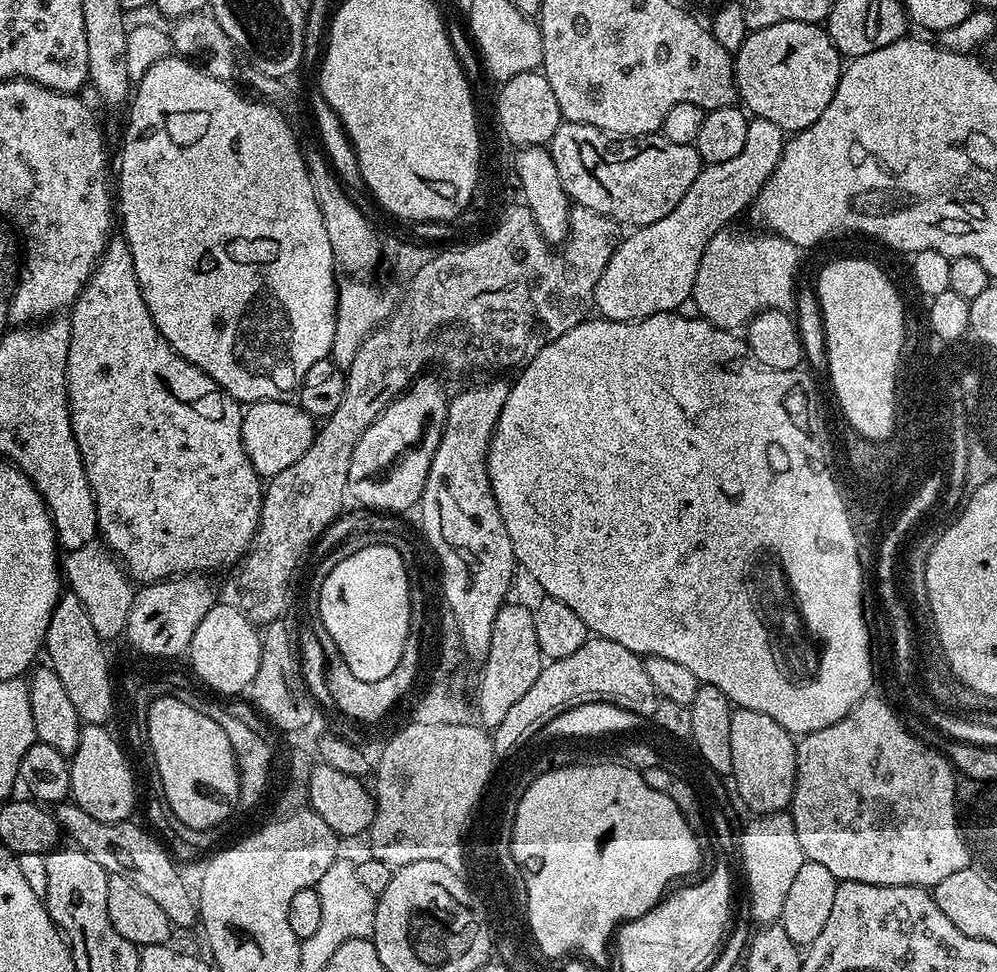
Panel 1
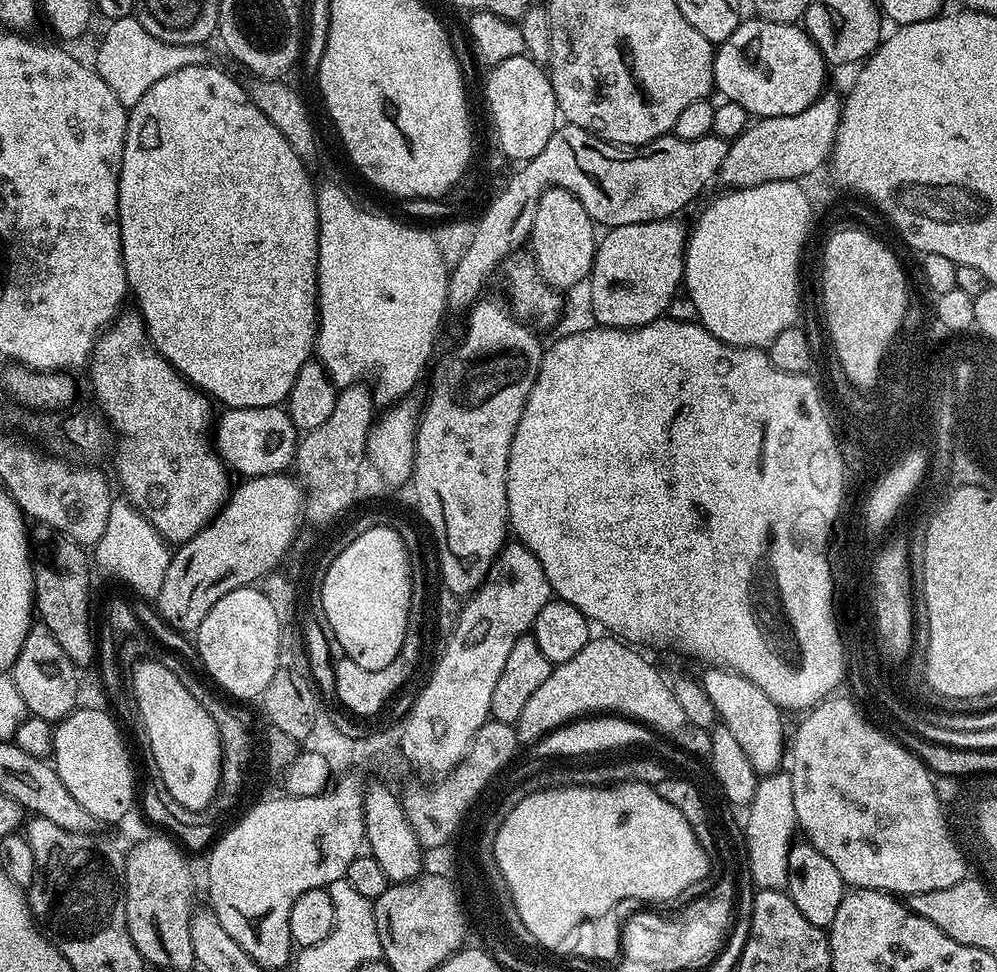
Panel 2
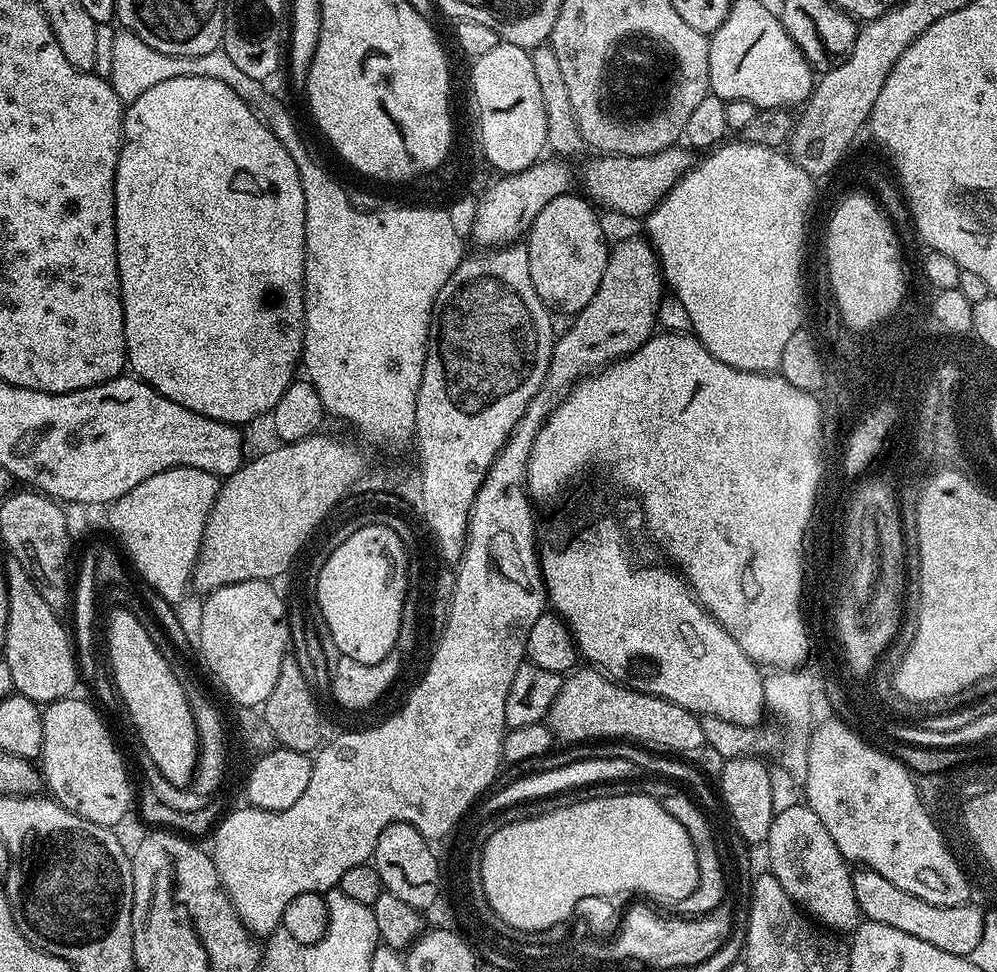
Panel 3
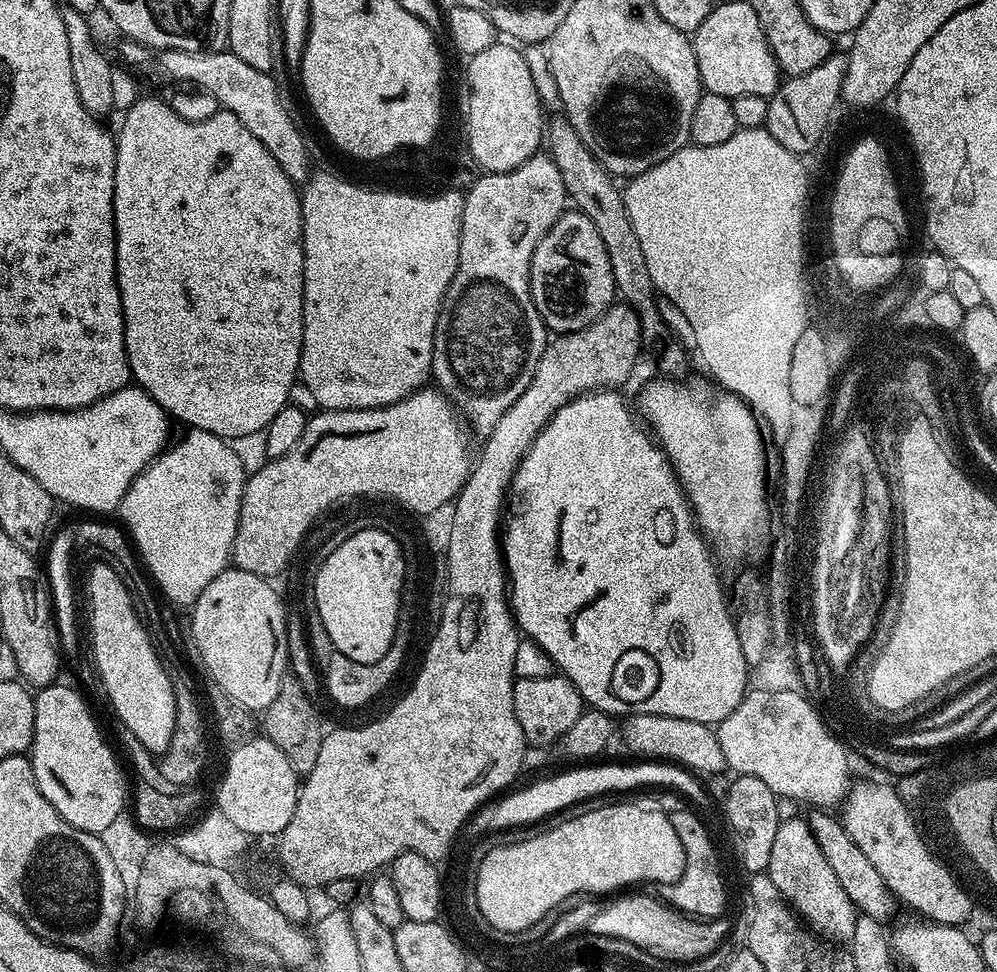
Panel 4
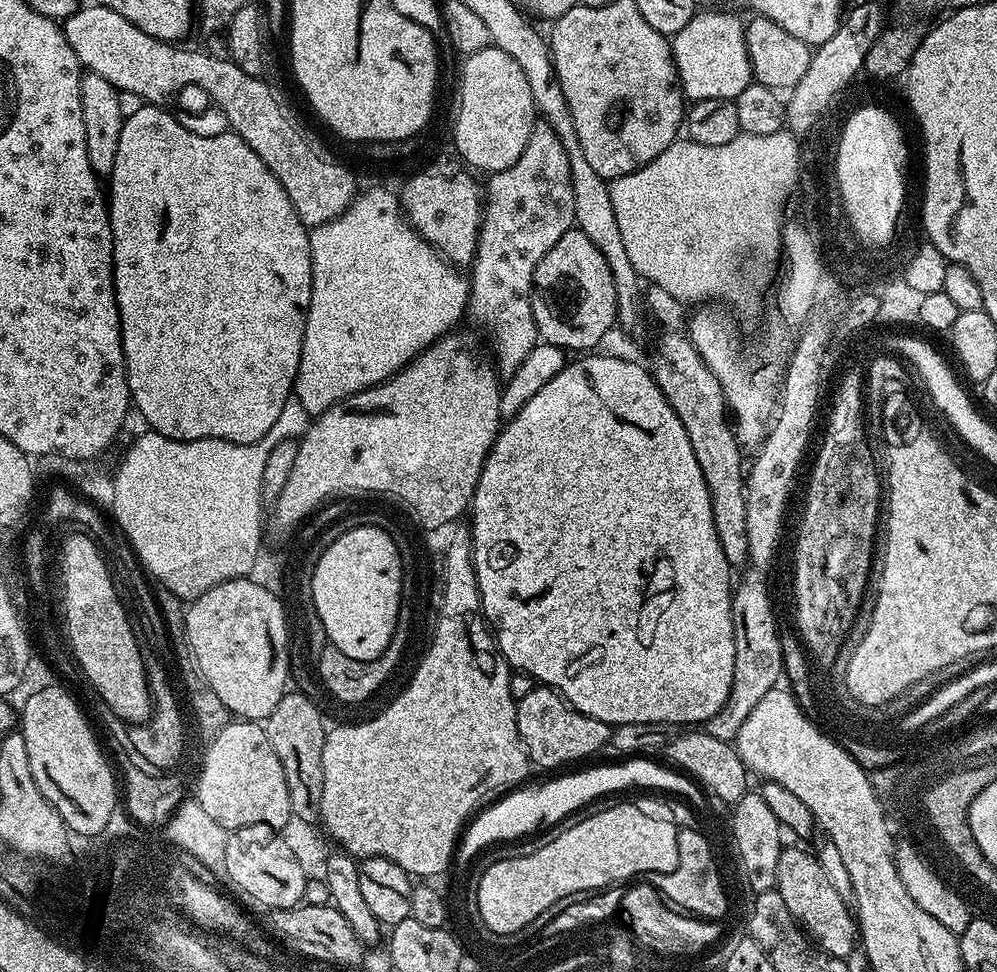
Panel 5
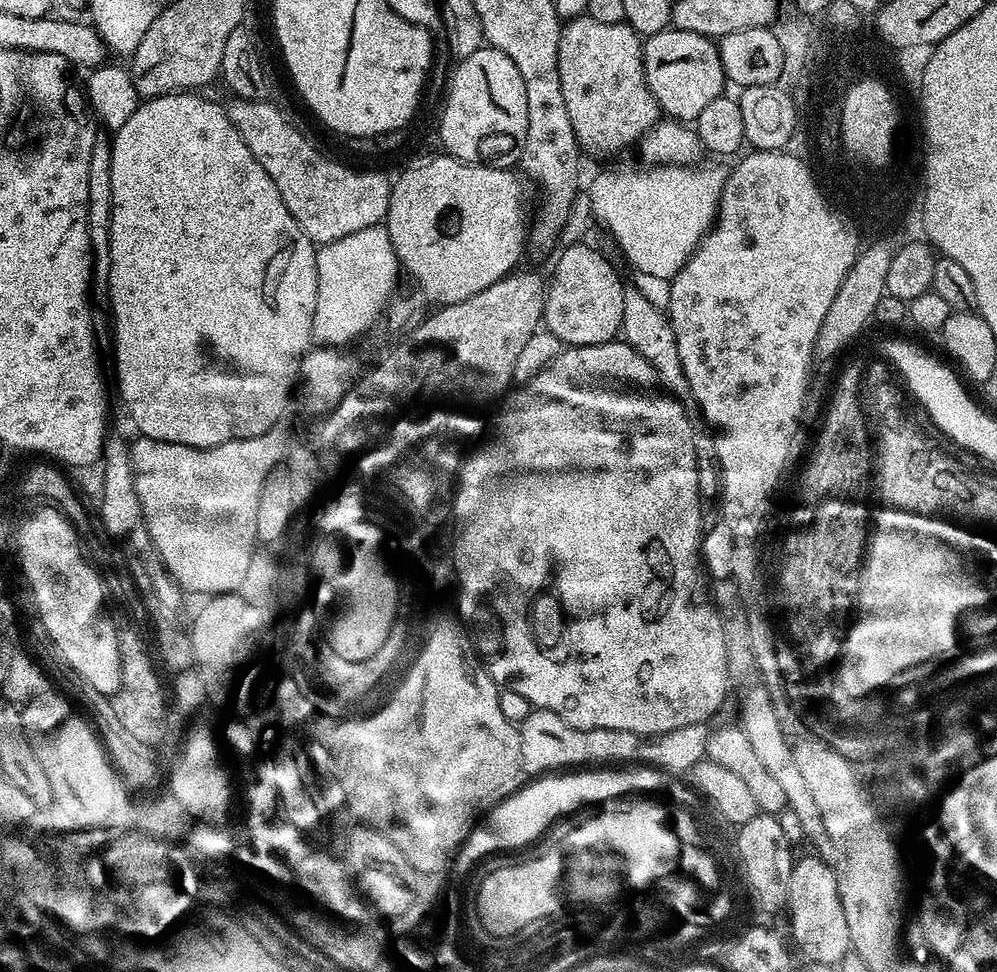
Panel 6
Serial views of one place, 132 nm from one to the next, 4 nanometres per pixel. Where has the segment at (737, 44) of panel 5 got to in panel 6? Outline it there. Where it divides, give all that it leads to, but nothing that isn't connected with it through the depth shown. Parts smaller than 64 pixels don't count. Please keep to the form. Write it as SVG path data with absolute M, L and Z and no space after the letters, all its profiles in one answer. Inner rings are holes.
M671 26L647 37L644 45L646 82L658 102L661 113L677 122L695 122L706 102L714 102L725 91L726 81L717 41Z

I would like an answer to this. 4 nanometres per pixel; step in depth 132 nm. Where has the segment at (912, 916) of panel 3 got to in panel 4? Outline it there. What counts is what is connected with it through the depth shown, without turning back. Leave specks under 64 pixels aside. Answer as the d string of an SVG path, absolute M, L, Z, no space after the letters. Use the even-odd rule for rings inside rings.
M812 810L809 813L806 819L814 834L814 840L821 847L822 854L825 855L826 862L830 865L830 870L834 870L834 874L838 877L842 890L846 890L850 902L854 902L860 914L869 915L870 918L881 922L888 922L888 919L895 914L896 908L898 909L898 901L886 886L886 882L882 882L882 874L874 870L870 858L866 858L866 854L862 854L862 850L854 846L850 834L846 834L843 819L828 810Z

